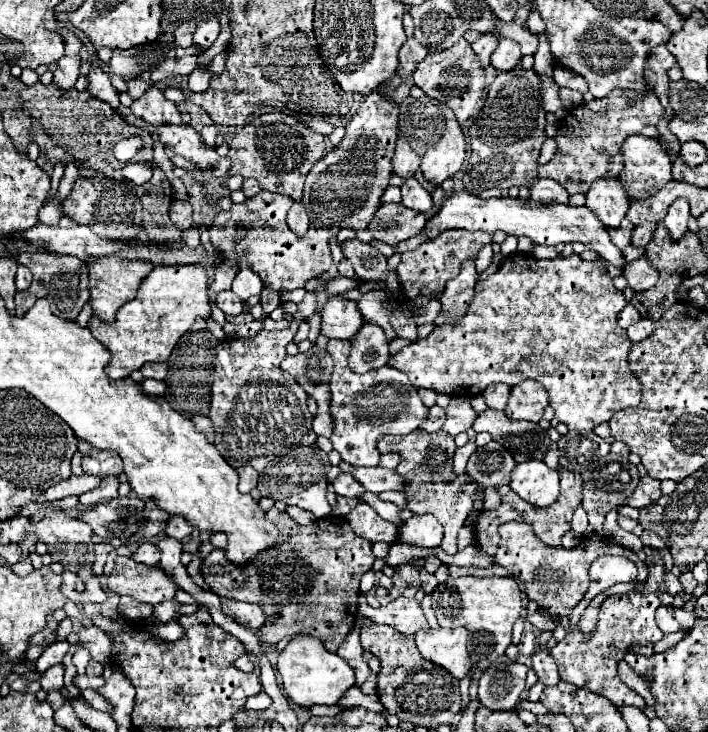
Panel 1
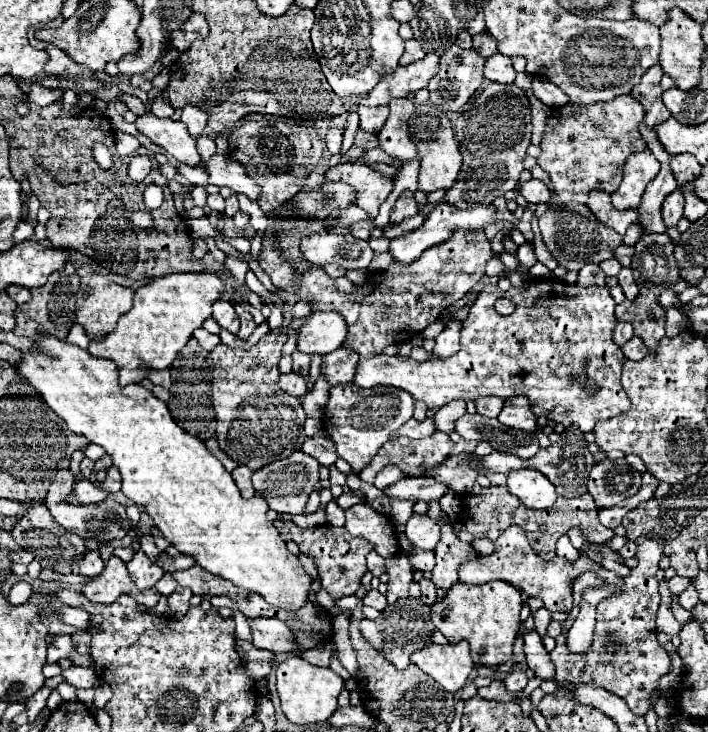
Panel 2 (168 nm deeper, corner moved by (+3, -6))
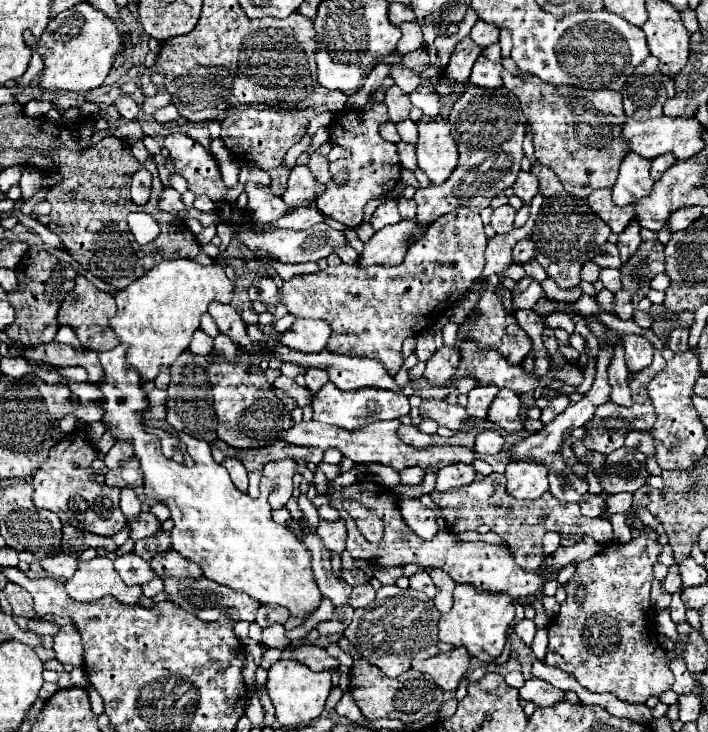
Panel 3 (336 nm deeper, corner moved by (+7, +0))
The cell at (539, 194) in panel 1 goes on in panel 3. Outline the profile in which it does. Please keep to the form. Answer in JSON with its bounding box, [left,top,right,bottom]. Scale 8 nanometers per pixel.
[512,171,538,203]

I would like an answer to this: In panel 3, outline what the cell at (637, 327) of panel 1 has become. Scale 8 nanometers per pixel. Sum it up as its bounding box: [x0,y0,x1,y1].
[622,335,654,373]

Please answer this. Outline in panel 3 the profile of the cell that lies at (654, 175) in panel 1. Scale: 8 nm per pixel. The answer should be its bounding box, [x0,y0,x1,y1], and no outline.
[612,153,654,205]

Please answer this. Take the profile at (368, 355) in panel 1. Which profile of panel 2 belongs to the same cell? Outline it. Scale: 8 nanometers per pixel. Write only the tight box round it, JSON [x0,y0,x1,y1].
[324,347,360,385]

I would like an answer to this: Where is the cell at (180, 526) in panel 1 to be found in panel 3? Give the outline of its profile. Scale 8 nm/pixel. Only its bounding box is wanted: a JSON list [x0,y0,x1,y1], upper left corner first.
[128,511,160,541]

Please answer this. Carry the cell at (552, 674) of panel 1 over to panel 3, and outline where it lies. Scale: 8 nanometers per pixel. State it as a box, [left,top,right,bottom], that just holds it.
[514,619,536,647]

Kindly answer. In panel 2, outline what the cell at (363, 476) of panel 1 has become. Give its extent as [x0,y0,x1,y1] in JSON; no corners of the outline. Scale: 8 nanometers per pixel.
[384,477,448,501]

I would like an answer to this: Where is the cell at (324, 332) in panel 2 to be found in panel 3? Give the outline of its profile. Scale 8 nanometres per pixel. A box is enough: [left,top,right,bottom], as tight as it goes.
[280,319,330,353]

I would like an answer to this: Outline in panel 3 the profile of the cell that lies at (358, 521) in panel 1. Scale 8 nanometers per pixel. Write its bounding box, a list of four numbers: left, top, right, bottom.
[326,479,544,599]

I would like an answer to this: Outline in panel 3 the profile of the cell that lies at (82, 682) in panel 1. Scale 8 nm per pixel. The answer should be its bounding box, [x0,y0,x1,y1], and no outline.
[52,625,82,667]

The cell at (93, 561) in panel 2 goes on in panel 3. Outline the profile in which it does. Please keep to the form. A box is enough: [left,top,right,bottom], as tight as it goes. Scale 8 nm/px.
[40,553,78,579]

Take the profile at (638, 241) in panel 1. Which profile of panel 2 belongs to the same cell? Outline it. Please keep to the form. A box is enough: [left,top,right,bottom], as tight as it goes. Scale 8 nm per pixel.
[614,245,634,267]

